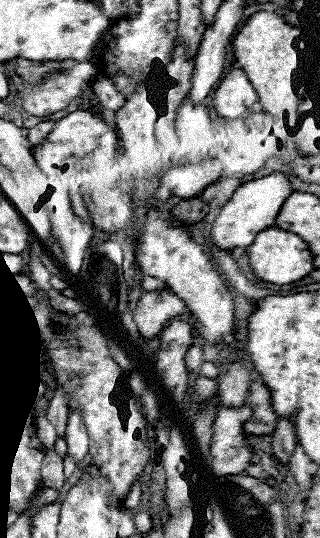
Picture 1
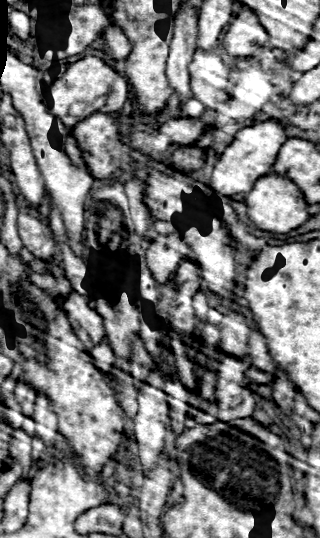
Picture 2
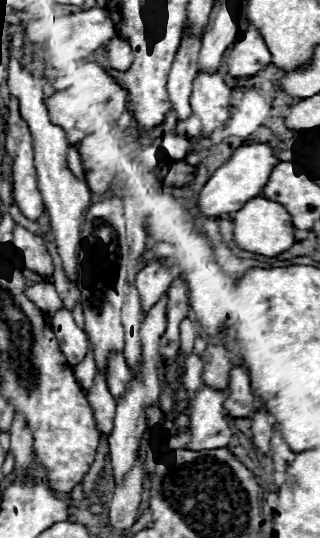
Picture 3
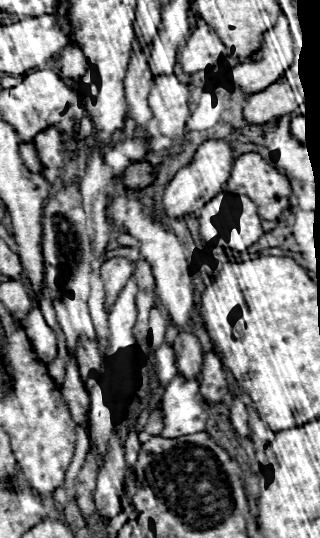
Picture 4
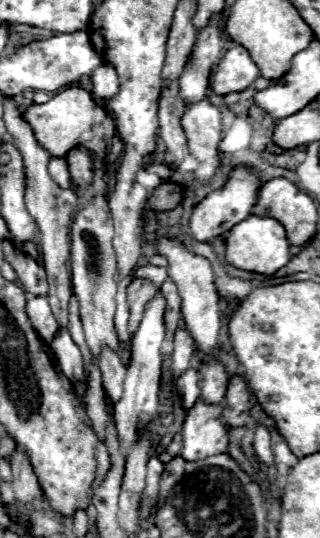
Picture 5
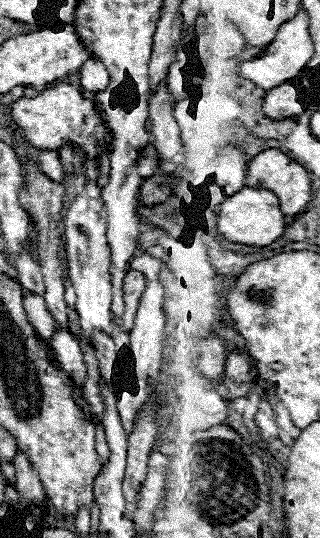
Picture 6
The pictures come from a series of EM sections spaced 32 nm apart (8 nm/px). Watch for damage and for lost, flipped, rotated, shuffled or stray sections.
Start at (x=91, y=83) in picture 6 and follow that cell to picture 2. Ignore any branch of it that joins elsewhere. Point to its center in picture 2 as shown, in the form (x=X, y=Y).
(x=118, y=48)

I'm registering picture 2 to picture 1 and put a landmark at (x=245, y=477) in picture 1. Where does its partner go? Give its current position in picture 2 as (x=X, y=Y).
(x=251, y=422)

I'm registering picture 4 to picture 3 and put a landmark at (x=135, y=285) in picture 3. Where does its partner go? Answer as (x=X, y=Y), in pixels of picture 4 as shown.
(x=100, y=277)

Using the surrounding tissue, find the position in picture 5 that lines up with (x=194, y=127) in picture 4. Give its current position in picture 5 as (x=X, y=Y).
(x=225, y=148)

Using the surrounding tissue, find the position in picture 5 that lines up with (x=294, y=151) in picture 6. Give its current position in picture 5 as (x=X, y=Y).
(x=301, y=182)

